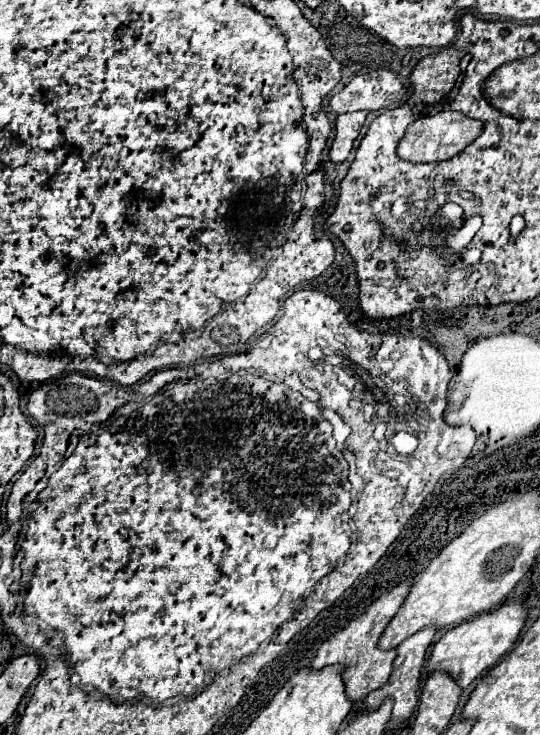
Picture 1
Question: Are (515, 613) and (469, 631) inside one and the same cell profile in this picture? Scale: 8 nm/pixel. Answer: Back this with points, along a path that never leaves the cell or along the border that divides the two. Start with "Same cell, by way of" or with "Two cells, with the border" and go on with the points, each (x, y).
Same cell, by way of (505, 610)

